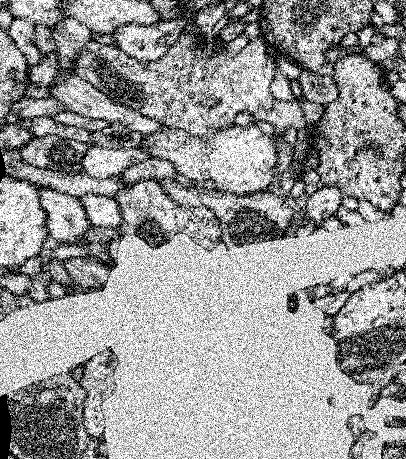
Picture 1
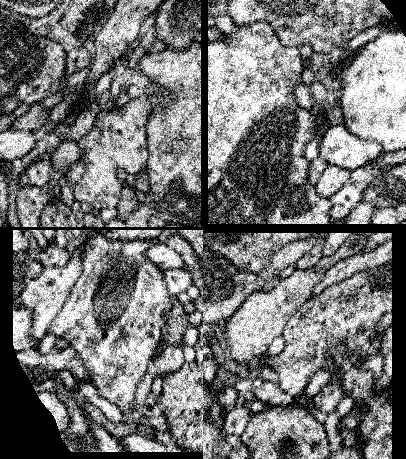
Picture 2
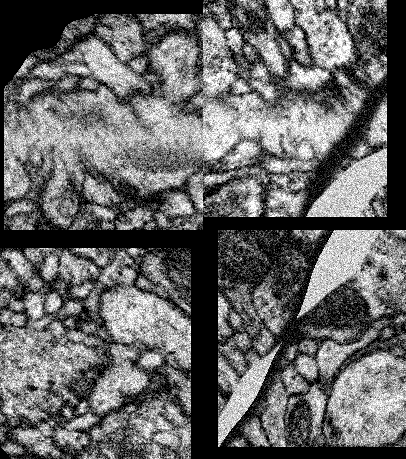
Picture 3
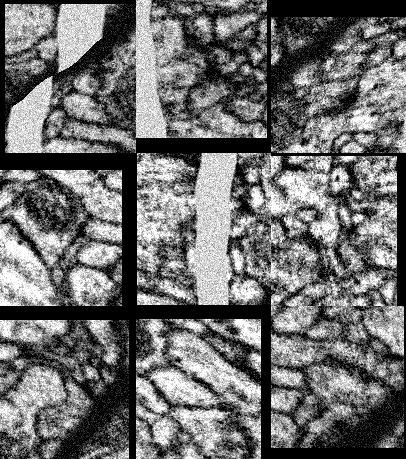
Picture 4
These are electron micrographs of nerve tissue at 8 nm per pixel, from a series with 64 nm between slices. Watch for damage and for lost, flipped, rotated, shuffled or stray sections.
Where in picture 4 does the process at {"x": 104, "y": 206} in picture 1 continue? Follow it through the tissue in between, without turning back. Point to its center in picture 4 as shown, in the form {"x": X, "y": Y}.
{"x": 100, "y": 255}

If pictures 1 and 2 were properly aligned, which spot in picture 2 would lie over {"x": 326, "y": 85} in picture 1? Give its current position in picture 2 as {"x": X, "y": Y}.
{"x": 240, "y": 424}

